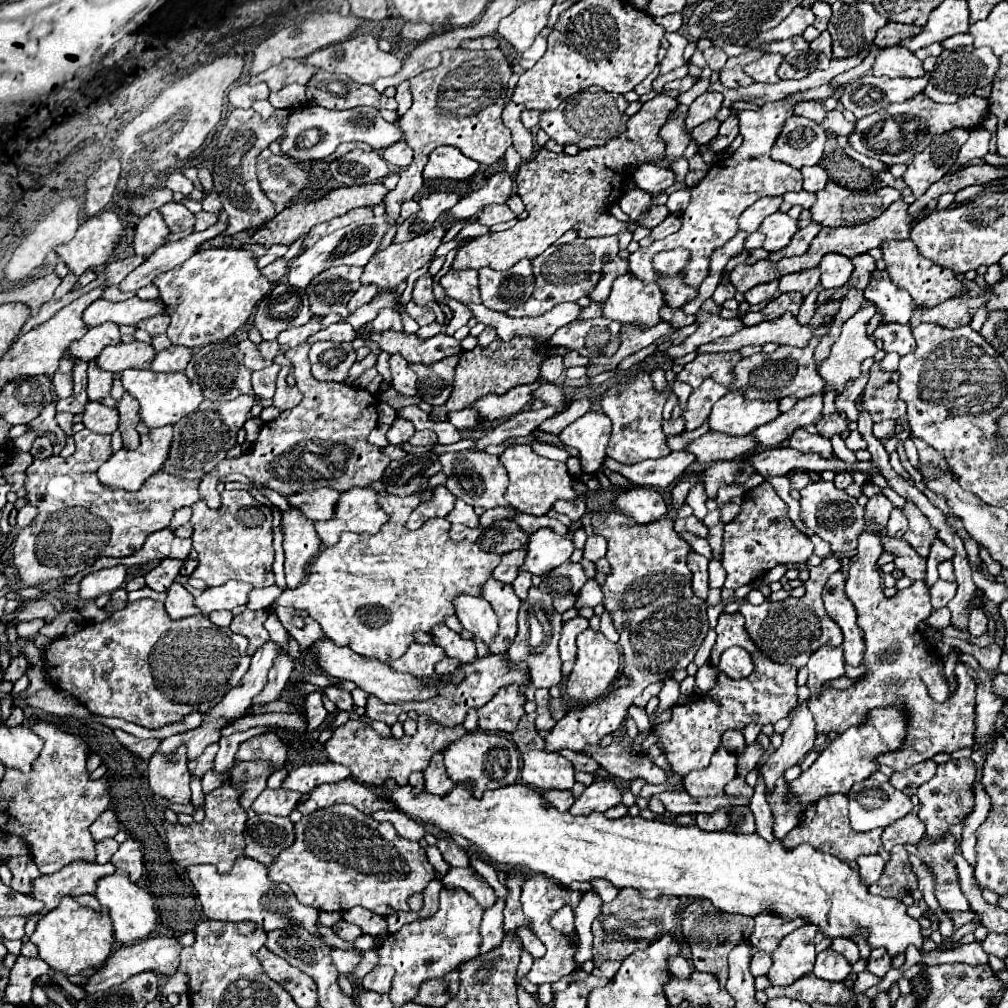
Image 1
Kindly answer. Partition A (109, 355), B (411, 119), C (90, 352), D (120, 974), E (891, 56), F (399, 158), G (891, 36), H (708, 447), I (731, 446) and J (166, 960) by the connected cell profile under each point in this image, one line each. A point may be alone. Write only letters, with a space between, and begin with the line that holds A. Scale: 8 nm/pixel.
A
B
C
D J
E
F
G
H I

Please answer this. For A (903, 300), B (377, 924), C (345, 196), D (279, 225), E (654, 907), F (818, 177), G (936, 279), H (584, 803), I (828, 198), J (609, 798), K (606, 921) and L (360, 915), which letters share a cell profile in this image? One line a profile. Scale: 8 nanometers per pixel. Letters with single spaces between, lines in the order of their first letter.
A
B L
C D
E K
F
G
H J
I

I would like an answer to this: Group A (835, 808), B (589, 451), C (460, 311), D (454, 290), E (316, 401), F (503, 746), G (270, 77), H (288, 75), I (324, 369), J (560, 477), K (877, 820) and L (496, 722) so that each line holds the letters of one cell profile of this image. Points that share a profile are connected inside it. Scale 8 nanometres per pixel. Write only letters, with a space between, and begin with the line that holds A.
A
B
C
D
E
F
G H
I
J
K
L

